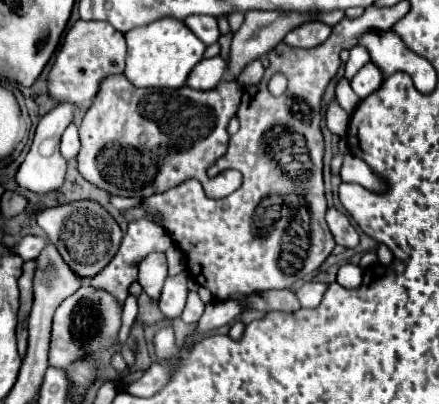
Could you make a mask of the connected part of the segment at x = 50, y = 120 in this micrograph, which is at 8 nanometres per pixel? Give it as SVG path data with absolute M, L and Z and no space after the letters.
M60 103L58 107L54 107L50 113L46 113L40 119L32 147L30 147L26 159L22 161L22 165L16 171L16 183L22 189L28 189L28 191L38 193L38 195L46 195L46 193L58 191L64 185L64 181L66 181L66 161L60 155L60 141L58 139L62 137L64 129L72 121L74 121L74 105L70 105L70 103Z

